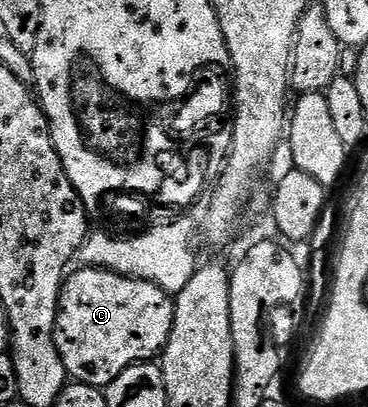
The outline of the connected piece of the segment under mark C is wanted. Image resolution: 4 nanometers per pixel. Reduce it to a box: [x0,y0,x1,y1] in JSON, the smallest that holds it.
[54,265,174,388]

